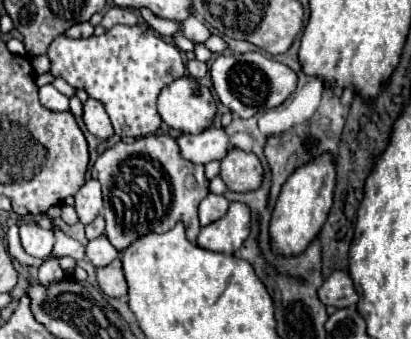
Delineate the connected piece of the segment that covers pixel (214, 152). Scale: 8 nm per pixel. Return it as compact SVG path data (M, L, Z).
M206 129L198 135L190 135L190 133L182 133L176 137L178 147L182 157L186 157L192 163L202 163L206 165L208 161L214 159L222 159L228 153L228 135L222 129Z

